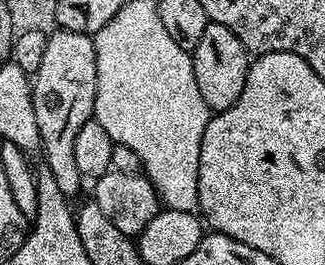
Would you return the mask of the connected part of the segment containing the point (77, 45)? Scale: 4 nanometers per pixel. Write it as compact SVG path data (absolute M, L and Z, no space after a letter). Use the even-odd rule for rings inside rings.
M54 30L49 35L47 49L43 49L43 65L32 76L35 121L41 138L40 154L51 169L59 190L66 197L74 197L81 191L83 177L79 165L75 165L75 136L88 119L93 118L95 93L97 92L97 66L92 35Z

